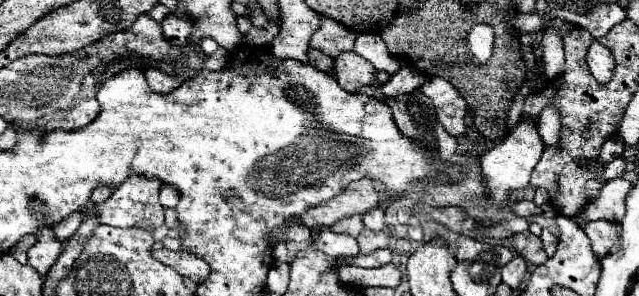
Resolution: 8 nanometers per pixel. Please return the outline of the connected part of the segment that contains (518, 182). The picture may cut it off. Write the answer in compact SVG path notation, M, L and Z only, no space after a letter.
M520 118L518 124L504 138L504 142L494 146L492 150L488 150L480 160L482 172L488 180L488 196L490 196L492 204L506 204L508 194L512 190L520 190L520 188L528 186L530 174L532 174L534 166L538 164L542 152L544 152L544 142L538 134L538 122L534 118L526 118L526 120Z

